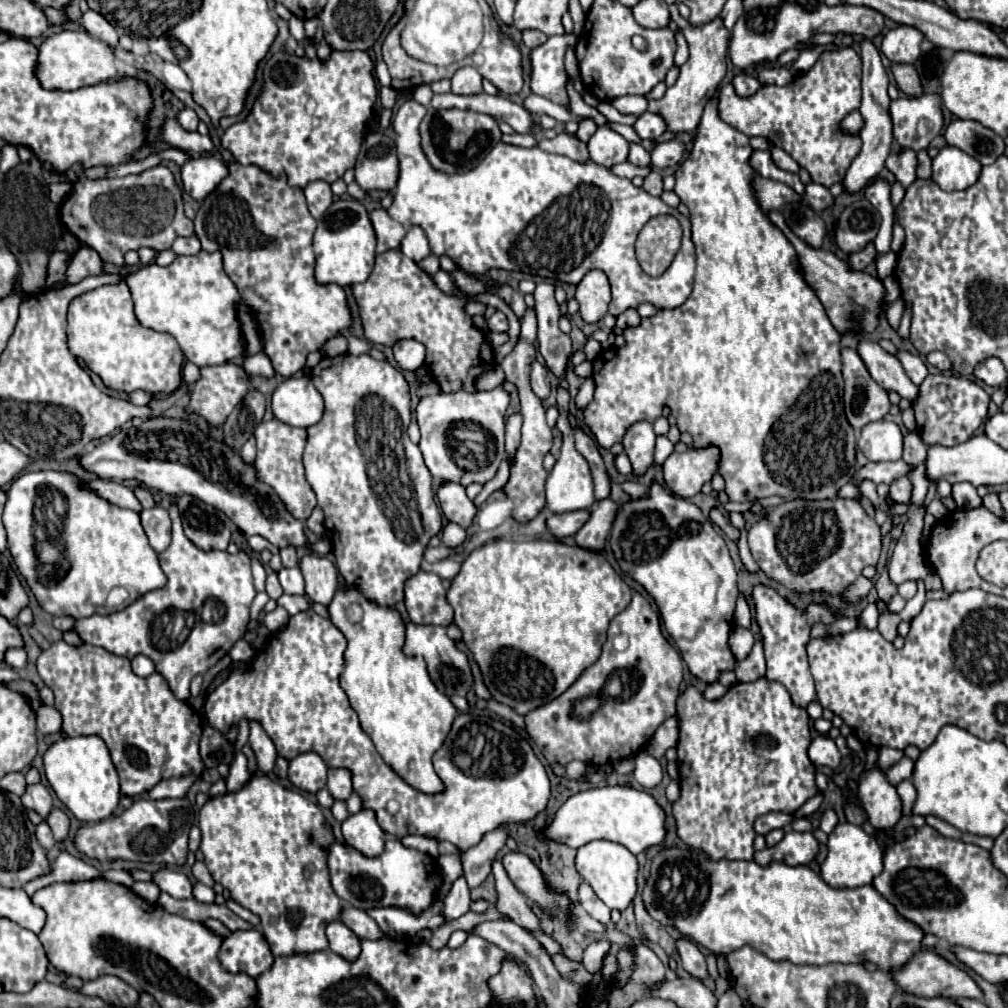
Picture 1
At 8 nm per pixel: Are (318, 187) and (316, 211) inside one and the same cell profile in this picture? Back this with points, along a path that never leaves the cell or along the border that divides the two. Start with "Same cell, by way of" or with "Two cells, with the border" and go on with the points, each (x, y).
Same cell, by way of (326, 190)

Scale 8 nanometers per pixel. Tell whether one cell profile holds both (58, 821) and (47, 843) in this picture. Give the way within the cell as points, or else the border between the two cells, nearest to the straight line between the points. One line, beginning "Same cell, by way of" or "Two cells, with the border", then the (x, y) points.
Two cells, with the border (46, 821), (48, 823), (48, 826), (50, 826), (50, 828), (52, 829), (52, 834), (54, 835), (54, 838), (56, 839), (57, 843)

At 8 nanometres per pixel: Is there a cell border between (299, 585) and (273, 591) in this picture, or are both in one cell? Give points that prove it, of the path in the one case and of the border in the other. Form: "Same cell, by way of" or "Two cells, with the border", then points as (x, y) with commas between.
Two cells, with the border (277, 573), (280, 584), (283, 588), (283, 593)

